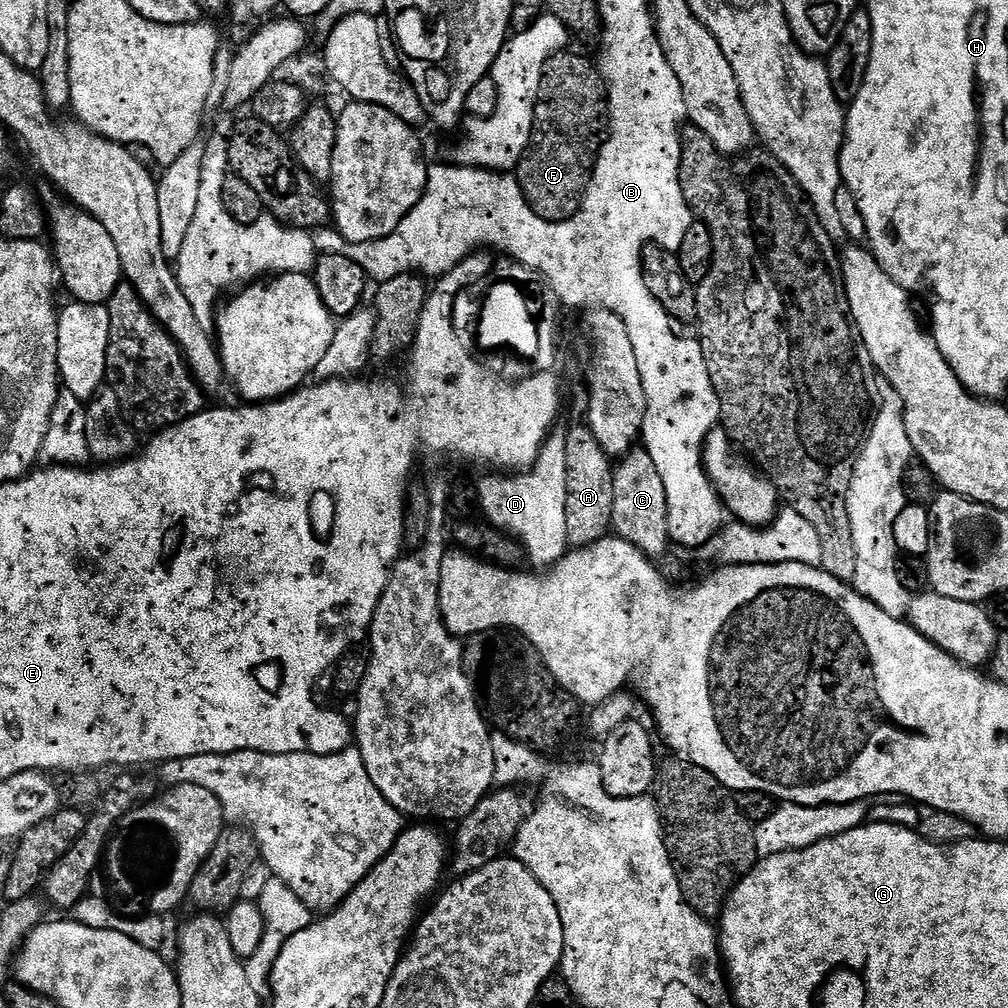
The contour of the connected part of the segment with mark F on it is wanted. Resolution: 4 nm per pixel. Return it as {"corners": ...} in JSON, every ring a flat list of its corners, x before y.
{"corners":[[573,50,556,52,540,71,540,89,534,110,533,130,524,156,514,169,522,194,538,216,557,224,576,215,588,184,596,171,596,157,600,155,602,137,609,131,608,88,600,76,599,67]]}

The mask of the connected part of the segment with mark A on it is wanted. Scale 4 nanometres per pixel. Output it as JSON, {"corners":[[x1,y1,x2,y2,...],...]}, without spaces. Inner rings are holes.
{"corners":[[587,426,567,429,566,438,566,538,572,548,585,548,612,532,614,510,613,463,598,446]]}

